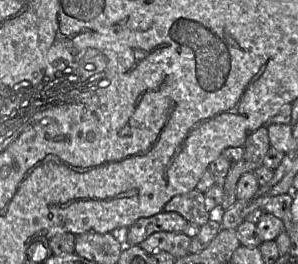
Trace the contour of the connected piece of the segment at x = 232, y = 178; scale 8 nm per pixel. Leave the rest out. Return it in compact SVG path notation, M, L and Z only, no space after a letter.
M261 126L248 135L243 145L242 158L233 163L223 185L221 211L230 209L237 201L236 188L240 177L247 172L254 172L263 165L264 157L270 148L267 126Z

